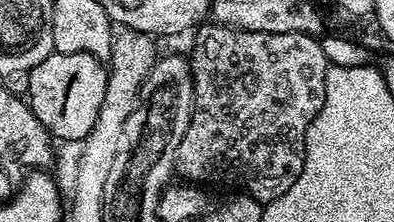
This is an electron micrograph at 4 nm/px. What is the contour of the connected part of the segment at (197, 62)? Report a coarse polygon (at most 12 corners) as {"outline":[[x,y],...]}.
{"outline":[[195,31],[175,173],[262,204],[326,100],[311,34]]}

